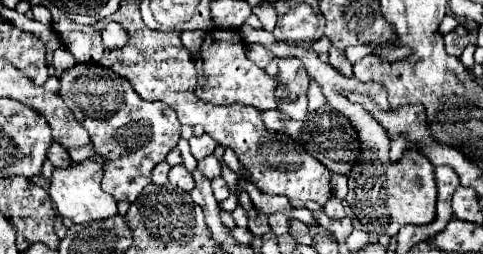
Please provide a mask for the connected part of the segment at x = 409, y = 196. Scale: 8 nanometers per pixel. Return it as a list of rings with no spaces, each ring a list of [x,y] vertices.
[[[282,42],[270,44],[268,50],[276,58],[300,58],[304,62],[310,80],[318,82],[318,86],[322,88],[326,104],[336,112],[344,112],[350,124],[354,124],[358,140],[362,140],[362,156],[358,158],[358,164],[354,164],[354,168],[350,170],[346,202],[352,208],[354,216],[362,222],[362,228],[374,234],[396,236],[404,224],[416,224],[416,226],[430,224],[430,220],[434,220],[434,208],[436,208],[436,182],[434,182],[434,166],[430,164],[430,160],[420,152],[406,150],[398,162],[392,162],[388,156],[390,134],[384,128],[380,128],[380,124],[370,116],[370,112],[366,112],[360,104],[354,104],[346,100],[344,94],[340,94],[340,92],[362,92],[368,94],[378,106],[388,106],[384,86],[376,82],[360,84],[356,78],[342,76],[328,62],[322,62],[314,50],[304,50],[304,56],[296,56],[292,52],[292,46]]]

